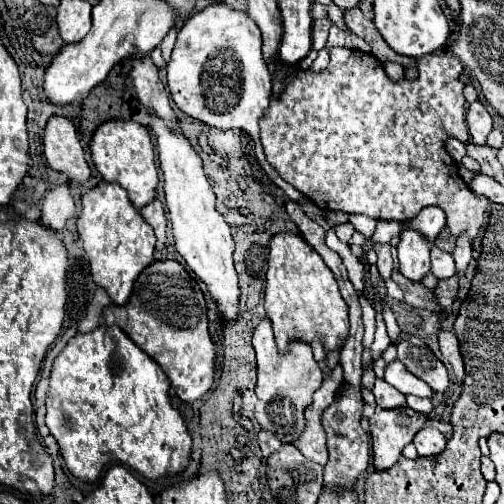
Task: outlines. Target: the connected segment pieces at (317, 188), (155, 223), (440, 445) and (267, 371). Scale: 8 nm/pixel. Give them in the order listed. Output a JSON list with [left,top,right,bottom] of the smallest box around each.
[[261,48,489,252],[141,198,167,250],[413,428,447,458],[253,320,323,444]]

